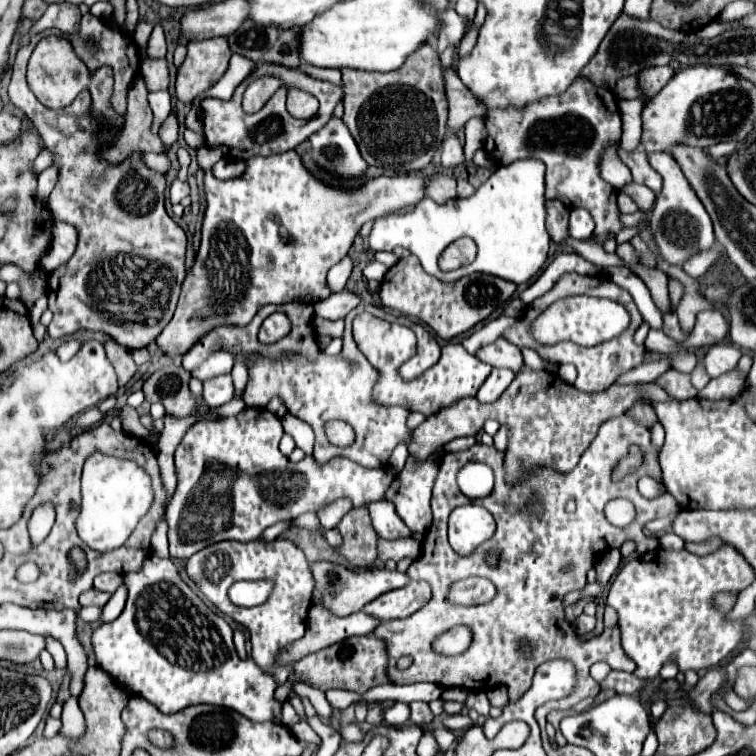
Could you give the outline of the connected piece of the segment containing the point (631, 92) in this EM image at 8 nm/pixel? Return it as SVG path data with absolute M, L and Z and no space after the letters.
M621 77L617 79L613 91L621 99L635 99L639 97L639 91L635 87L637 87L637 77Z

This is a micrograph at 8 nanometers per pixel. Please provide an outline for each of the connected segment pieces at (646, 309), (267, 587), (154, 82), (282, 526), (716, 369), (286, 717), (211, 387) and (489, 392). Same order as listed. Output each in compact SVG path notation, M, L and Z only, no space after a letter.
M607 267L605 275L633 295L643 319L651 325L651 329L661 329L663 327L663 323L661 323L663 317L661 317L659 309L655 307L647 285L635 273L631 273L627 267Z
M263 579L263 581L237 581L229 587L229 599L231 603L239 607L255 607L261 605L269 599L273 591L273 581Z
M145 57L143 63L141 63L141 77L147 85L147 91L159 91L165 87L165 79L163 77L169 77L169 71L167 71L167 61L165 59L151 59L151 57Z
M277 523L275 527L269 527L269 529L265 529L265 533L263 533L263 537L259 537L261 541L273 541L273 539L277 539L283 531L287 531L287 527L289 527L291 523Z
M717 343L713 345L705 357L703 357L703 367L709 377L719 377L731 369L737 367L741 357L741 351L733 347L731 343Z
M289 701L283 703L281 715L283 715L283 723L285 723L287 727L293 727L293 725L299 721L299 717L297 717L297 713L295 713L295 709L293 709L293 705L291 705Z
M219 375L215 379L203 381L203 399L209 407L221 407L235 397L235 387L231 375Z
M493 369L491 375L485 379L485 383L479 387L477 399L481 403L497 401L503 395L503 391L509 387L513 377L515 377L515 373L509 371L509 369Z

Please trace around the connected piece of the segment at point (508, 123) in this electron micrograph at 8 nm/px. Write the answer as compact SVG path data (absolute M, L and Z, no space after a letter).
M575 79L575 83L557 97L547 97L543 101L527 105L523 111L511 109L493 109L485 115L485 125L489 137L485 141L485 151L499 163L509 165L517 159L539 159L545 163L545 197L559 199L565 207L585 207L593 215L595 231L589 241L603 245L611 235L625 229L621 223L621 211L617 207L617 189L611 187L603 177L599 177L599 159L603 151L613 143L621 141L621 117L617 109L617 97L607 87L597 87L589 79Z

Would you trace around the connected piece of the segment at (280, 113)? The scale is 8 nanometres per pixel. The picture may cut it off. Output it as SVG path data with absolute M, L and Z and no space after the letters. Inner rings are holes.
M261 63L257 65L243 81L241 85L235 89L233 97L229 101L221 101L221 99L203 99L201 101L201 111L203 111L203 125L205 125L205 143L207 147L211 149L217 149L221 147L225 151L225 155L229 157L235 157L235 159L249 159L253 155L273 155L273 153L285 153L289 149L295 149L299 143L303 143L309 135L313 135L315 131L323 129L327 125L327 121L333 117L333 111L335 107L343 101L343 85L335 85L331 81L323 81L323 79L315 79L311 75L307 75L305 71L301 69L291 69L291 67L283 67L283 65L277 65L277 63ZM261 75L279 75L287 87L299 87L311 95L315 95L321 103L319 111L315 117L311 117L309 121L307 119L293 119L291 113L287 111L285 107L285 95L287 95L287 89L279 89L267 103L261 111L253 113L253 115L247 115L241 107L241 97L243 97L243 91L245 87L251 83L251 79L255 77L261 77Z

